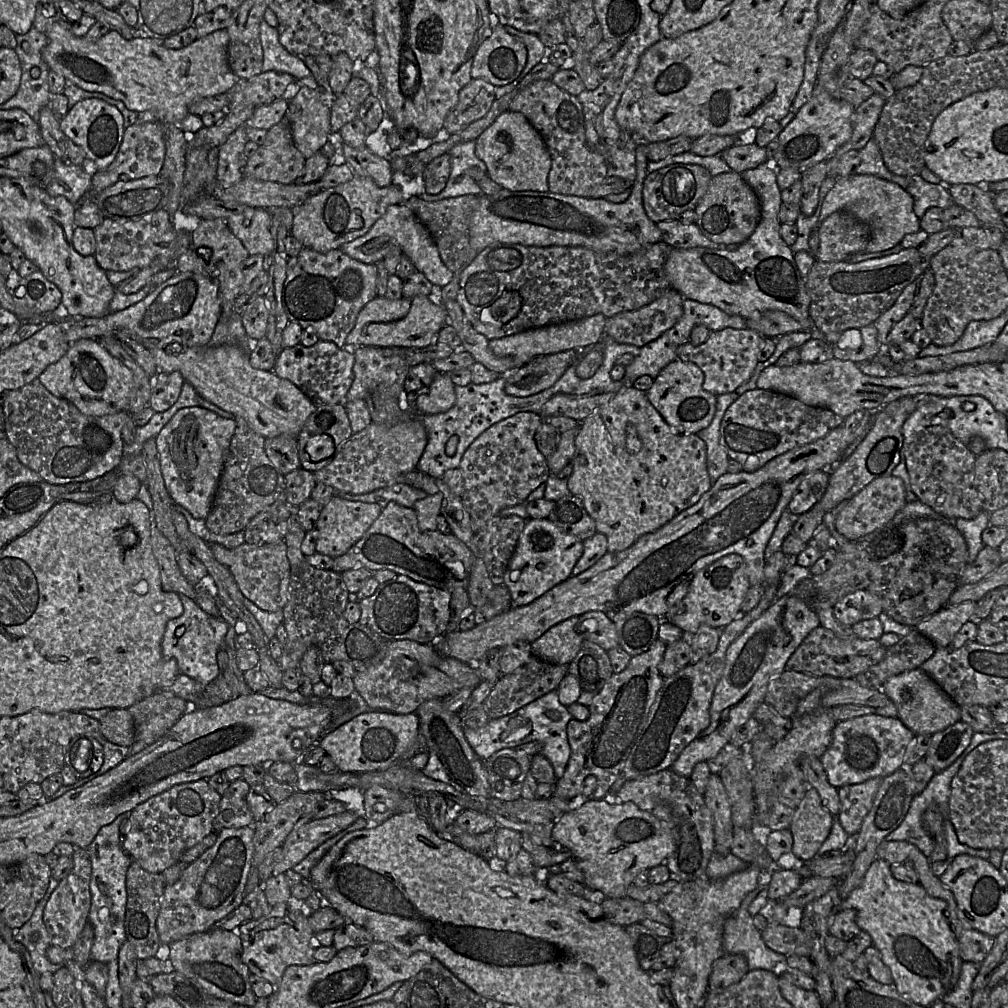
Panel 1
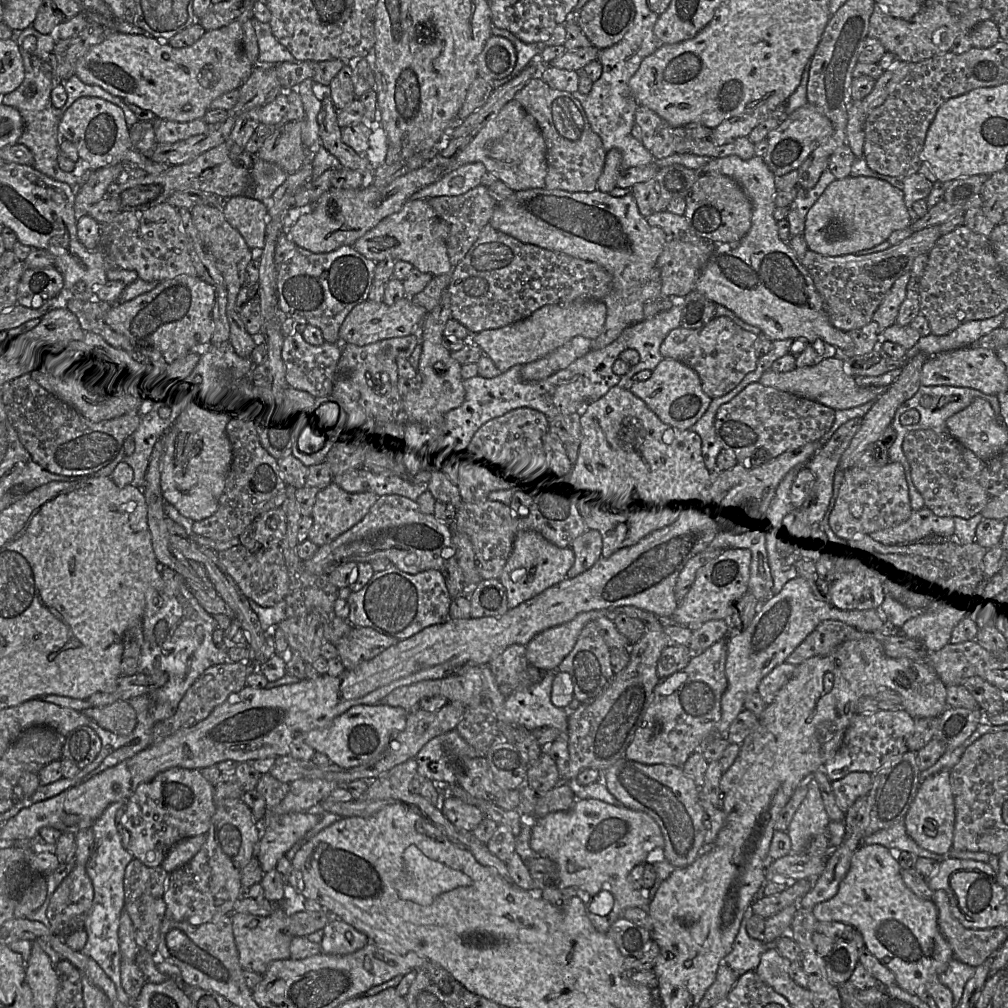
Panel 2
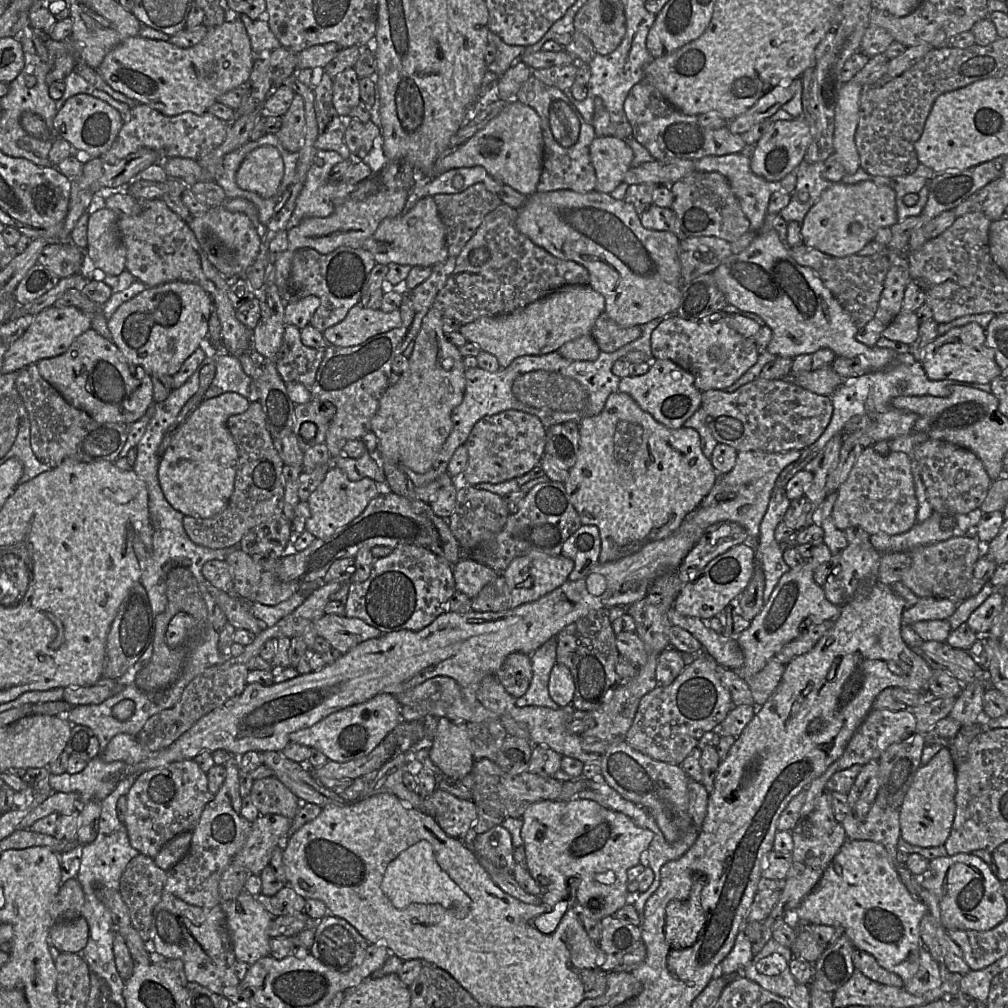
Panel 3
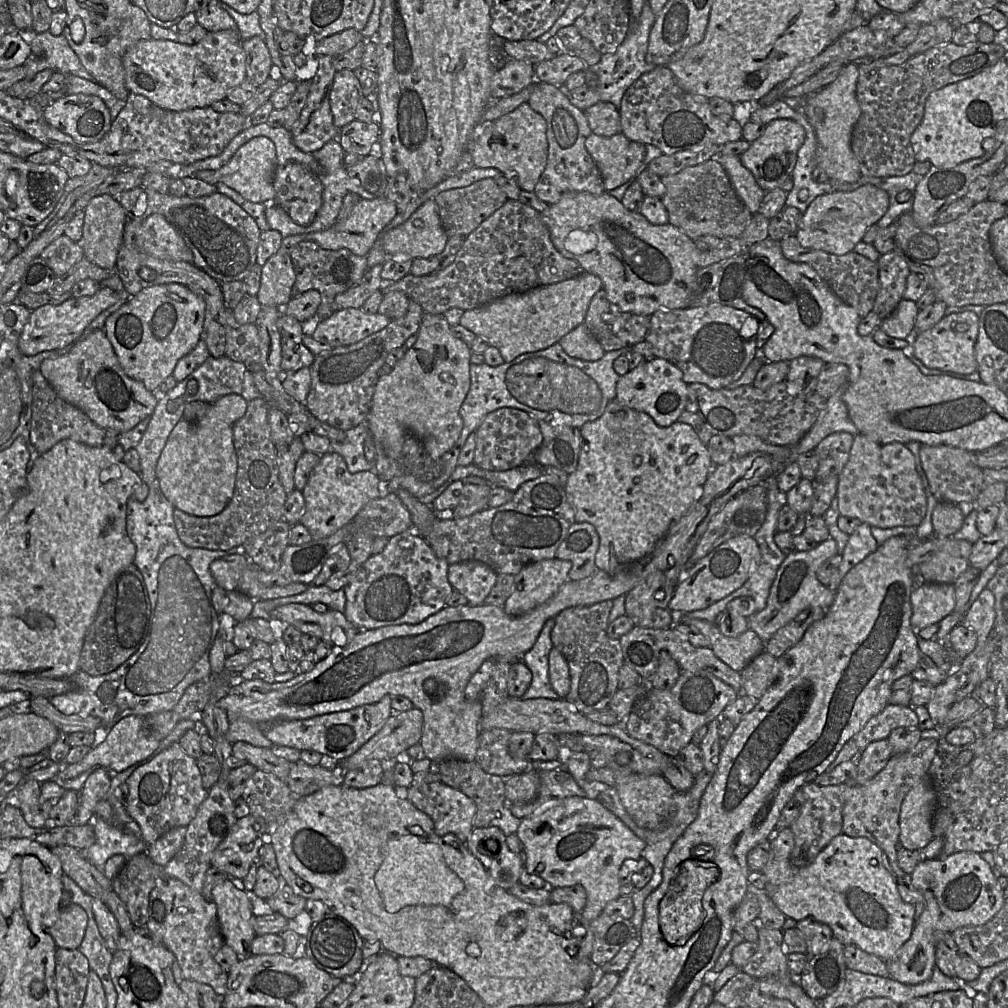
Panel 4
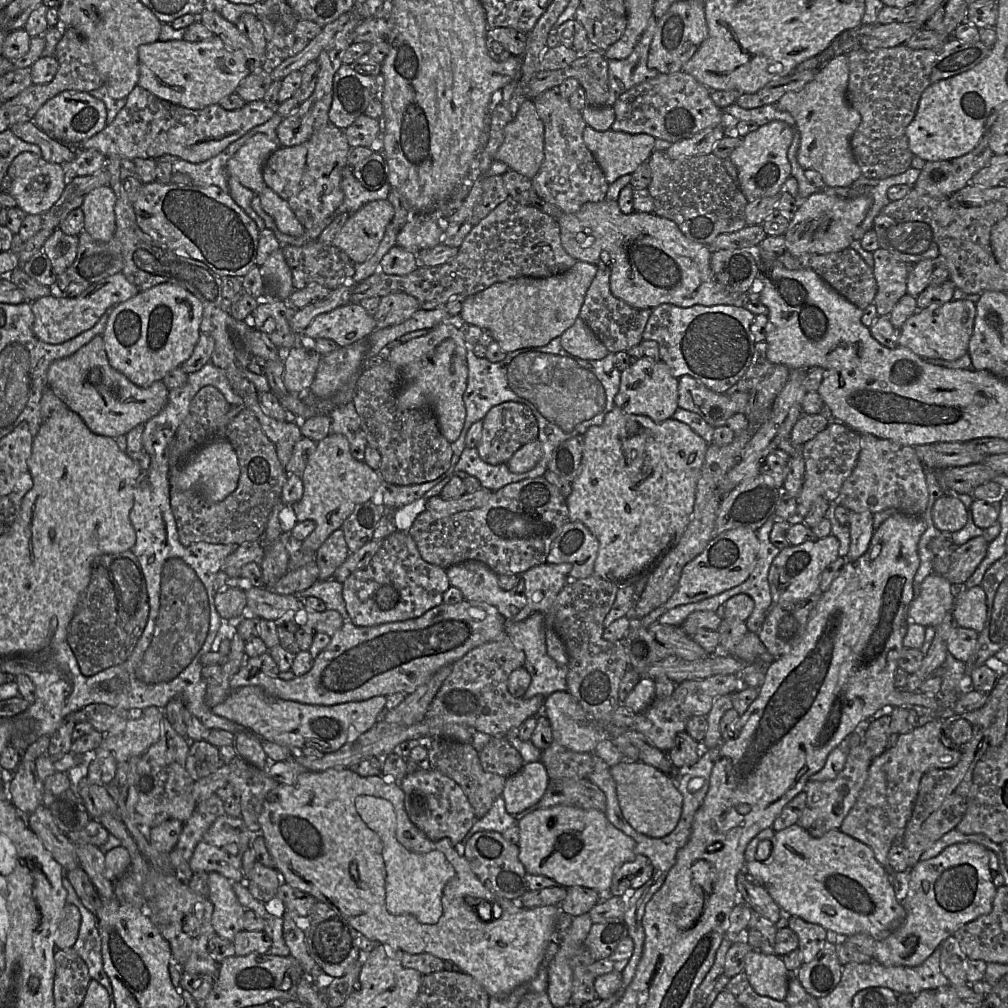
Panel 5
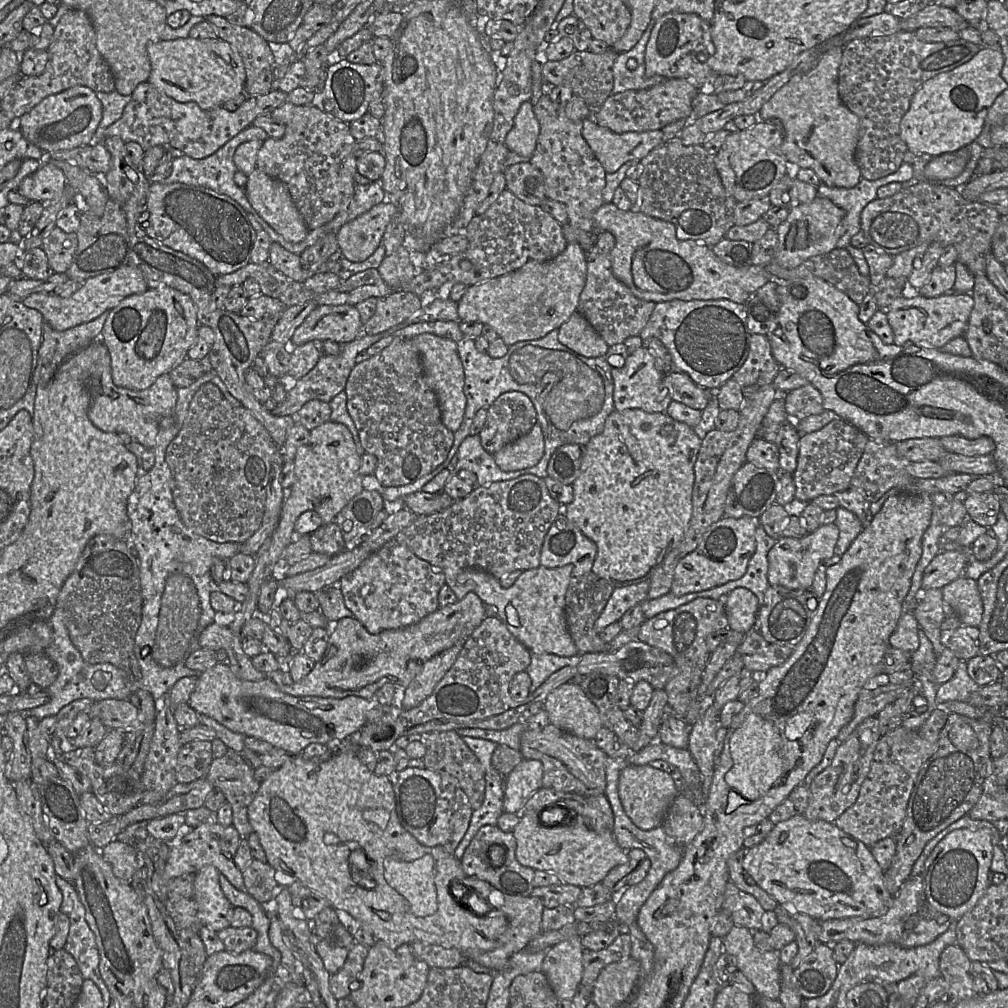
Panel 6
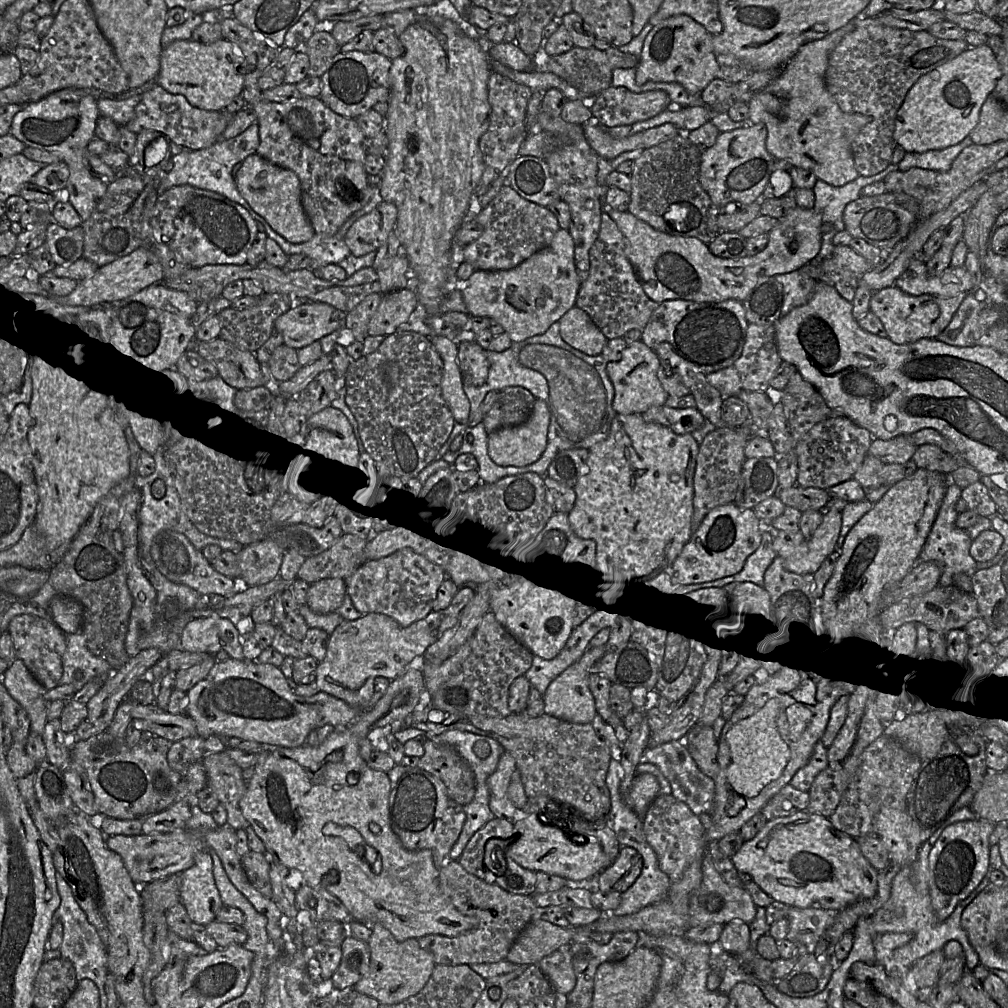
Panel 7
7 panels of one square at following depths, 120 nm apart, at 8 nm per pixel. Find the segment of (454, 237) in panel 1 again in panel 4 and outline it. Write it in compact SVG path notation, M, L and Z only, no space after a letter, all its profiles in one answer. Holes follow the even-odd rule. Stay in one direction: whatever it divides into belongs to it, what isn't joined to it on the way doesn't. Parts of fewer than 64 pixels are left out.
M484 178L469 186L453 188L440 192L434 197L443 229L448 237L467 237L485 219L504 205L508 197L494 178Z

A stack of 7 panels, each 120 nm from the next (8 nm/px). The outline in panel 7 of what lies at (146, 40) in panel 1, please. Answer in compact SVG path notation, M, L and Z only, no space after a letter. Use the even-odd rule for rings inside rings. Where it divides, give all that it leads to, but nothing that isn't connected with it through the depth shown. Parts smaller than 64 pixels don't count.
M224 38L210 44L192 39L175 40L161 52L156 81L169 93L186 97L194 107L208 111L223 110L243 91L243 59L235 45Z

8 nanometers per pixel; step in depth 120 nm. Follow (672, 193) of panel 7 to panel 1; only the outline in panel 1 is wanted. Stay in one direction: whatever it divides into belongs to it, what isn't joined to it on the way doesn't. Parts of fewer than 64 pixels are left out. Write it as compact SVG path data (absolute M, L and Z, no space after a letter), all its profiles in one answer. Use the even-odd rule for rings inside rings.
M738 172L712 176L707 192L695 208L695 224L700 231L717 244L742 244L756 229L761 218L760 201L755 191Z

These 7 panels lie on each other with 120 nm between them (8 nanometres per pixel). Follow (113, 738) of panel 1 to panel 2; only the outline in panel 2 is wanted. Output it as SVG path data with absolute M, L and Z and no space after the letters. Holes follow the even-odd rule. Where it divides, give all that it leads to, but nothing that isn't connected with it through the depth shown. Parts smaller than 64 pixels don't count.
M116 701L104 707L91 707L82 713L100 727L117 735L130 734L137 724L137 713L127 701Z

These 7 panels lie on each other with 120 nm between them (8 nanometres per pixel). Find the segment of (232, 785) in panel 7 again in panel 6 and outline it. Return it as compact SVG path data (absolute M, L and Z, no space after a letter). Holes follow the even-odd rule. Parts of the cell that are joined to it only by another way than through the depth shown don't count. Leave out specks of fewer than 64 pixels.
M228 749L223 757L212 760L205 779L225 795L232 807L232 825L242 838L247 838L254 832L248 808L261 783L254 777L254 768L239 753Z

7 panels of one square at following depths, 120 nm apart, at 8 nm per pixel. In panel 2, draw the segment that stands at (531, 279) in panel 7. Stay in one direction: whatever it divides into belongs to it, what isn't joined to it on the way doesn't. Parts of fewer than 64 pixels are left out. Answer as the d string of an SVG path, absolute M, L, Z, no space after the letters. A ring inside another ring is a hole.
M577 300L566 305L549 304L513 324L471 334L468 342L478 346L503 373L514 365L525 365L543 358L576 336L595 340L600 335L605 320L606 305L603 301Z

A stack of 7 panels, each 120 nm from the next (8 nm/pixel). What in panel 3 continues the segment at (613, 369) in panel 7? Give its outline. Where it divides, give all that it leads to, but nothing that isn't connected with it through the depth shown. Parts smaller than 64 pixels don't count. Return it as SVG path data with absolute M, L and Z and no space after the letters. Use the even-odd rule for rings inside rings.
M653 359L647 373L620 379L618 391L630 395L642 410L671 429L678 429L701 406L702 391L694 384L694 376L669 359Z

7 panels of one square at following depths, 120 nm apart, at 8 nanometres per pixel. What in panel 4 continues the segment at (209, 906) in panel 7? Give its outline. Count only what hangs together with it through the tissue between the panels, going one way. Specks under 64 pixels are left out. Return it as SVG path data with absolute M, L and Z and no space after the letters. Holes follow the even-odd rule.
M226 879L212 889L212 900L217 906L217 916L225 943L240 956L251 955L251 943L257 936L253 928L253 903L241 887L241 880Z

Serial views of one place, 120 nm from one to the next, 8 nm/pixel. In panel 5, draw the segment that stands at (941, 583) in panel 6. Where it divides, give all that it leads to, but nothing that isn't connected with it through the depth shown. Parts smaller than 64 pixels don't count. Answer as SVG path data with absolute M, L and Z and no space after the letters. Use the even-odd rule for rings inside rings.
M983 535L958 546L952 556L948 572L943 575L953 586L964 586L987 554L989 542Z

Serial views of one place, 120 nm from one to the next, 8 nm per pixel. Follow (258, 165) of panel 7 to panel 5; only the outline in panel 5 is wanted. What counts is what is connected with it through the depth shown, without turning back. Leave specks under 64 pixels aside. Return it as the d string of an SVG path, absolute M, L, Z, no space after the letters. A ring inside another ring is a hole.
M264 187L257 195L261 206L270 215L277 228L284 234L299 237L305 227L299 222L288 203L269 187Z

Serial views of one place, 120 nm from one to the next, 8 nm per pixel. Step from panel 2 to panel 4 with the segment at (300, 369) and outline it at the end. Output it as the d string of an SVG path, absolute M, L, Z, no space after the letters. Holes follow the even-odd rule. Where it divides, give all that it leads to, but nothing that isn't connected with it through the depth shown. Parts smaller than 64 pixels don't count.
M284 313L278 317L276 324L281 336L282 375L304 367L310 368L316 356L302 342L303 334L308 333L306 324Z

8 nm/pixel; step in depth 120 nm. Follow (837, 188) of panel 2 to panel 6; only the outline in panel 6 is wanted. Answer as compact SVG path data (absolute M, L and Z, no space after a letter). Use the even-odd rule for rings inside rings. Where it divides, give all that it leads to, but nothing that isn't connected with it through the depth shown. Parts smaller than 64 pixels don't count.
M817 196L810 203L799 203L790 208L789 215L777 228L779 242L777 263L787 269L801 265L807 259L825 254L837 247L836 229L842 223L845 211L825 197Z

